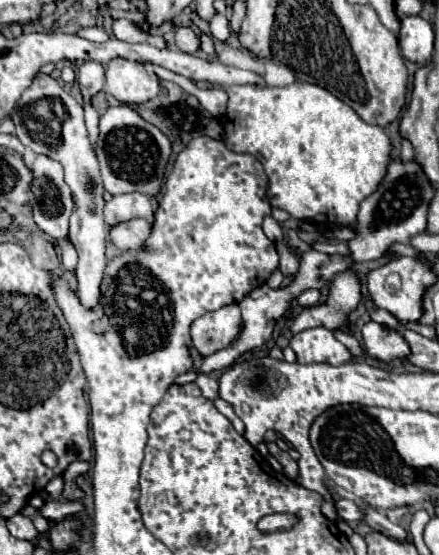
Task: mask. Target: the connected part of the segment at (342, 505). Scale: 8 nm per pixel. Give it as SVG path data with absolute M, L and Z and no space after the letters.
M337 499L337 501L335 501L335 507L337 507L339 517L345 519L345 521L363 519L363 511L361 511L359 503L355 503L355 501L351 501L351 499Z

